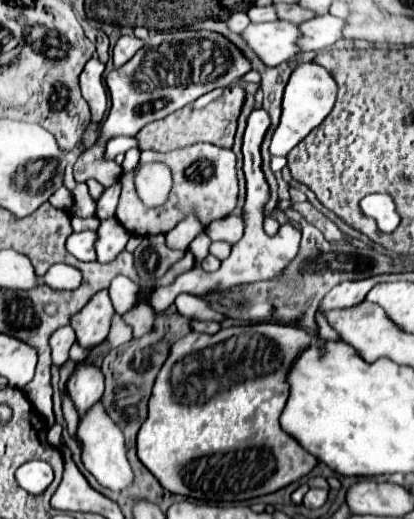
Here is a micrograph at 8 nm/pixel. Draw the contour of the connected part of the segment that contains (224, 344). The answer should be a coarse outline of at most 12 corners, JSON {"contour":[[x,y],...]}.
{"contour":[[193,330],[137,436],[165,490],[241,502],[317,458],[281,430],[315,336]]}

